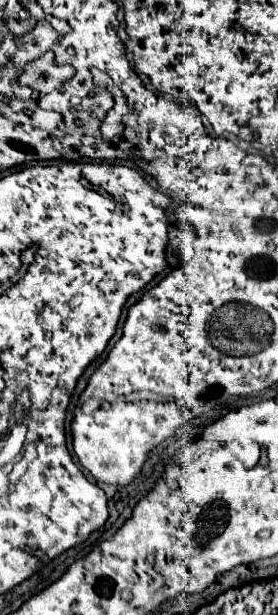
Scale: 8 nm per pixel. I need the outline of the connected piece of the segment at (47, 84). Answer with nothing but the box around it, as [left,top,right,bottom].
[18,51,75,96]

